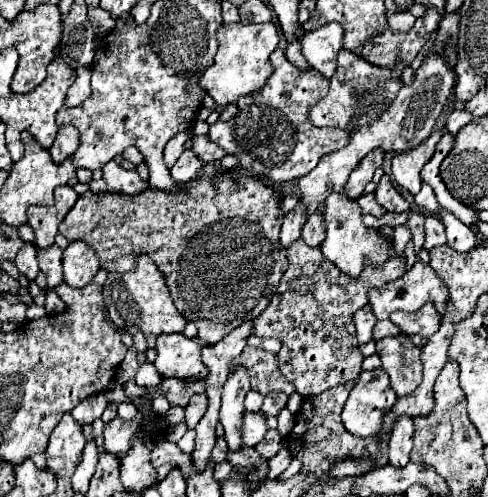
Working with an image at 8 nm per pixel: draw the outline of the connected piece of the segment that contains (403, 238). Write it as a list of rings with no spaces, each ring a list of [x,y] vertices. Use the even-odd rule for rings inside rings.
[[[399,225],[394,228],[393,247],[398,255],[404,254],[404,250],[410,239],[411,232],[406,225]]]

